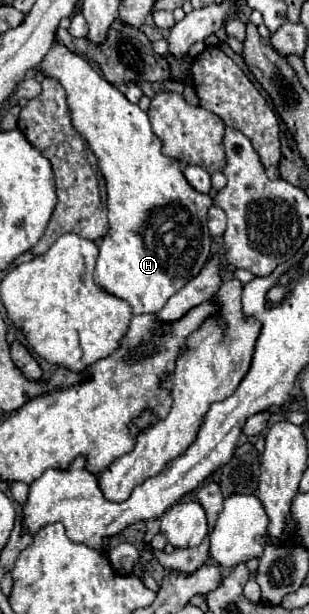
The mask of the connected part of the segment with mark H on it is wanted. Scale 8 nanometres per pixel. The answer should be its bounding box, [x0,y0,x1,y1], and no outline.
[41,44,213,314]

